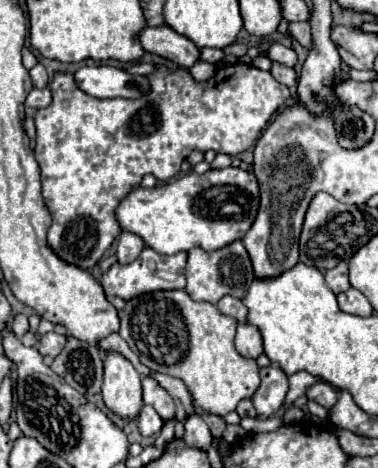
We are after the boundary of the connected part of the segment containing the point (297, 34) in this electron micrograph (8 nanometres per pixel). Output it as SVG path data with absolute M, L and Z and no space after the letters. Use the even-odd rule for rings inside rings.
M288 22L288 32L294 40L298 40L304 48L312 46L312 38L310 38L310 28L308 22Z

